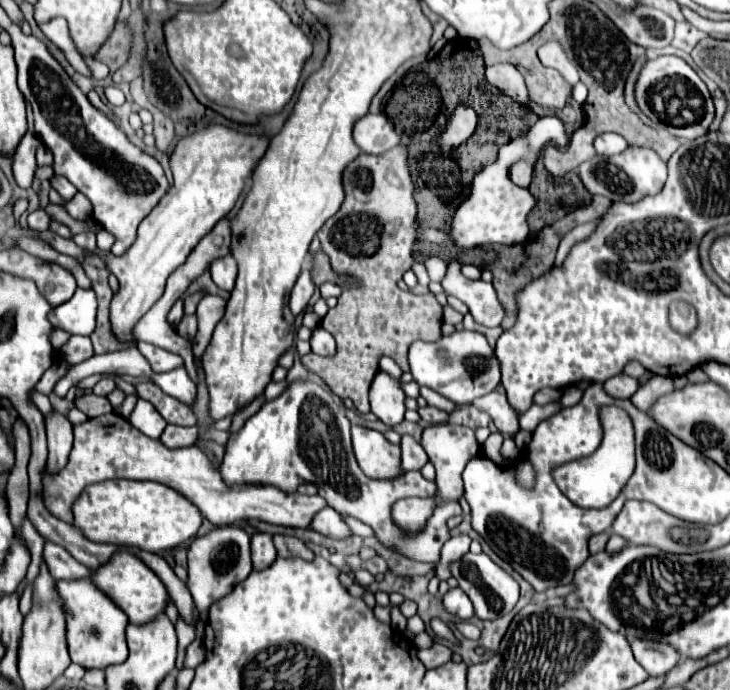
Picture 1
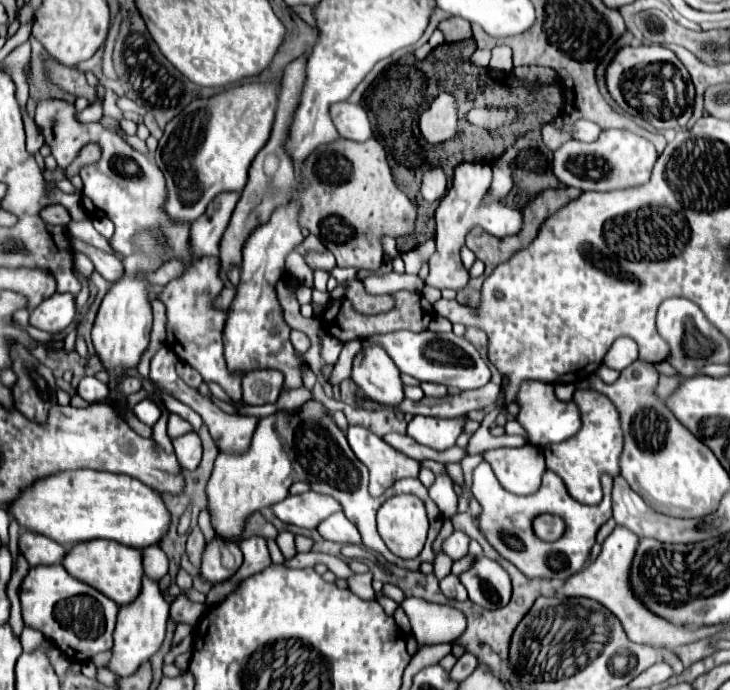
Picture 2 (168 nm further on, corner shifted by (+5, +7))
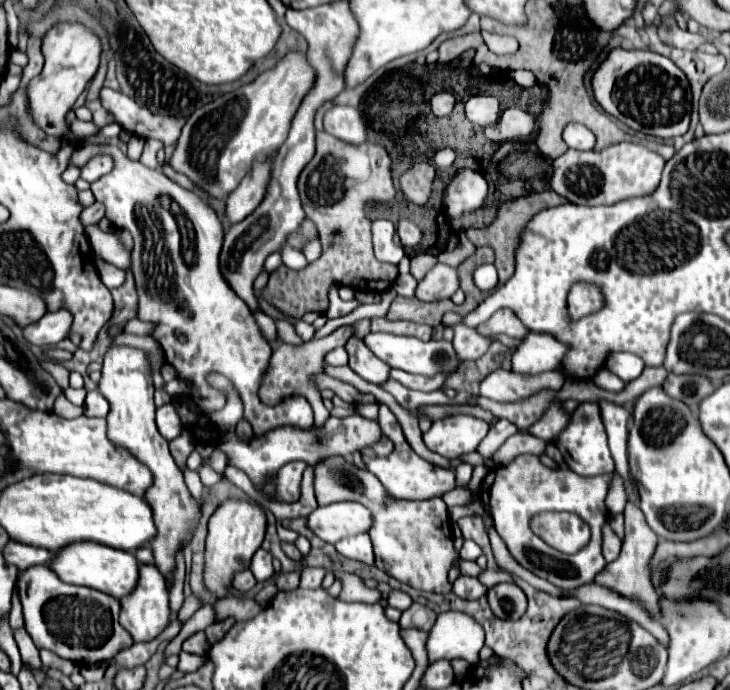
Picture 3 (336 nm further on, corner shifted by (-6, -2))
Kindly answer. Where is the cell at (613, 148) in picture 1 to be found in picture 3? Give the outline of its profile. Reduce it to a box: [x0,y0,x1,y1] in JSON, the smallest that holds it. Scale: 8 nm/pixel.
[563,122,595,150]

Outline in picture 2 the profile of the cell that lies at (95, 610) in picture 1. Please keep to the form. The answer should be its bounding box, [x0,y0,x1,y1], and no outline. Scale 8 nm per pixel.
[20,565,120,663]

